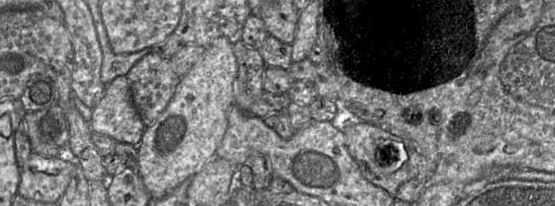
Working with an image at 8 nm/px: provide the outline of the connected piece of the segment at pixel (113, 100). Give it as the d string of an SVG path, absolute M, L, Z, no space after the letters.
M127 75L116 77L106 86L102 99L93 109L90 127L93 132L107 135L116 141L140 145L146 127L134 106Z

